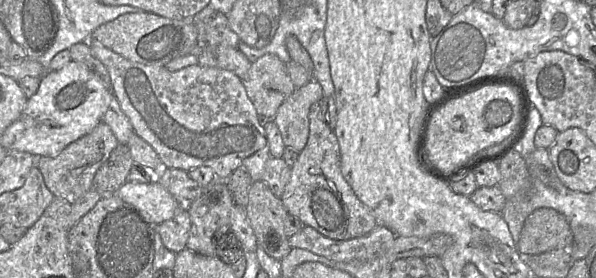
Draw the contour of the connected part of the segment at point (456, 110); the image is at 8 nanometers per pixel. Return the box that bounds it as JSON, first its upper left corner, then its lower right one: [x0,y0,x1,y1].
[426,84,522,170]

